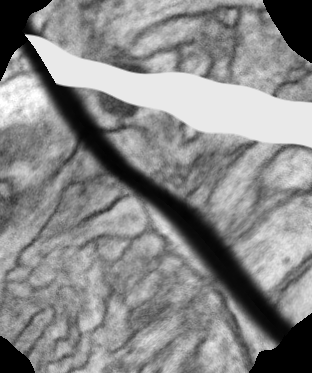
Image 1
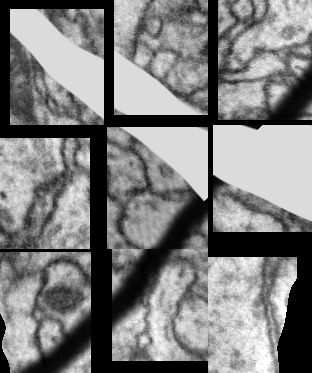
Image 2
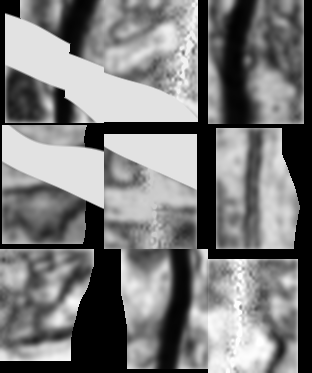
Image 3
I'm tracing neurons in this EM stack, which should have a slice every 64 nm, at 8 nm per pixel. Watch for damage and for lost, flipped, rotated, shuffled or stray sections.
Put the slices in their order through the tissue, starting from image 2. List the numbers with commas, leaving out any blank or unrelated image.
2, 1, 3

